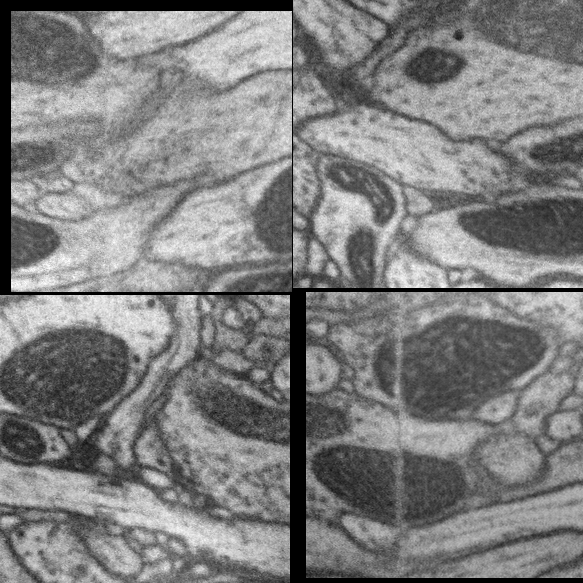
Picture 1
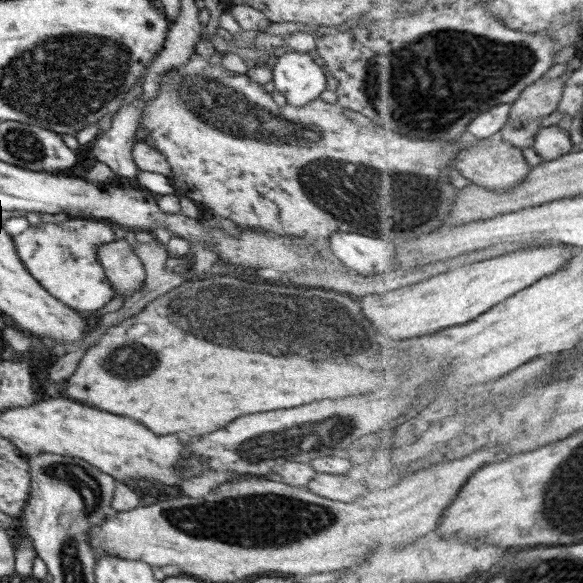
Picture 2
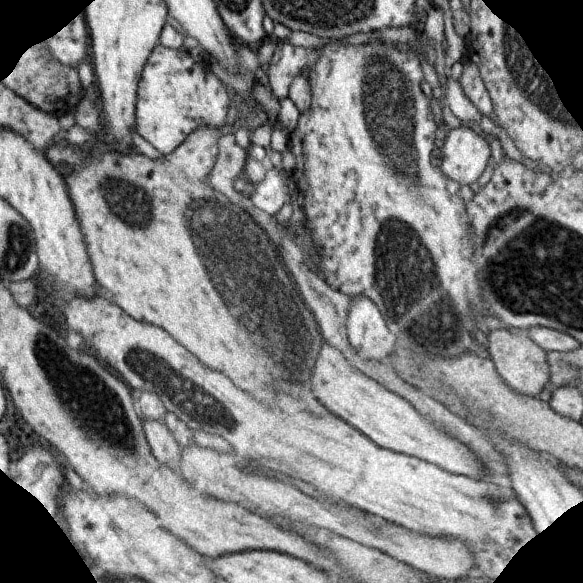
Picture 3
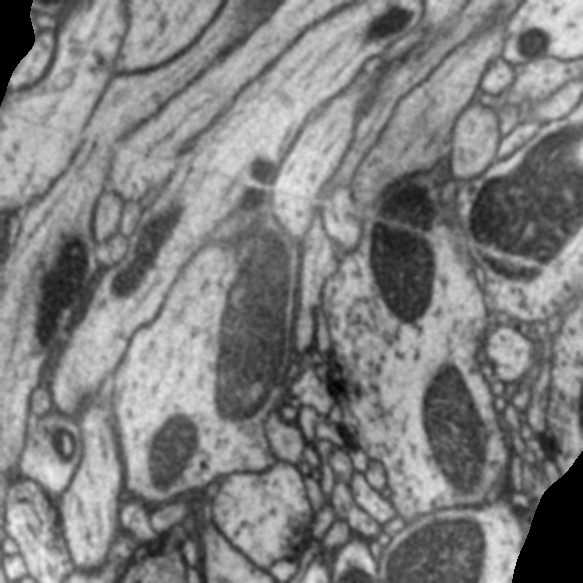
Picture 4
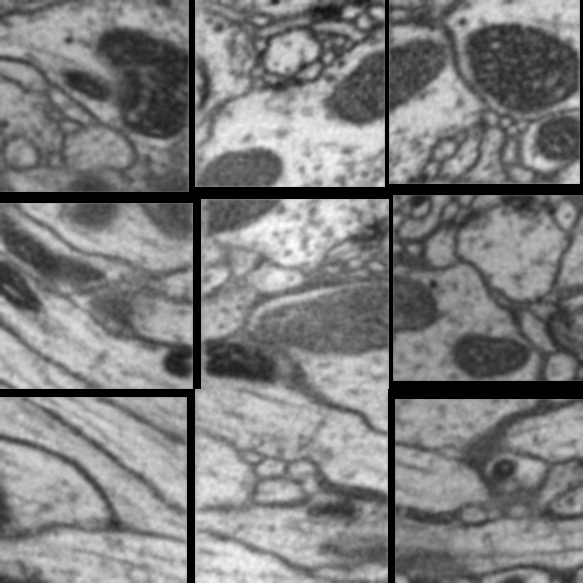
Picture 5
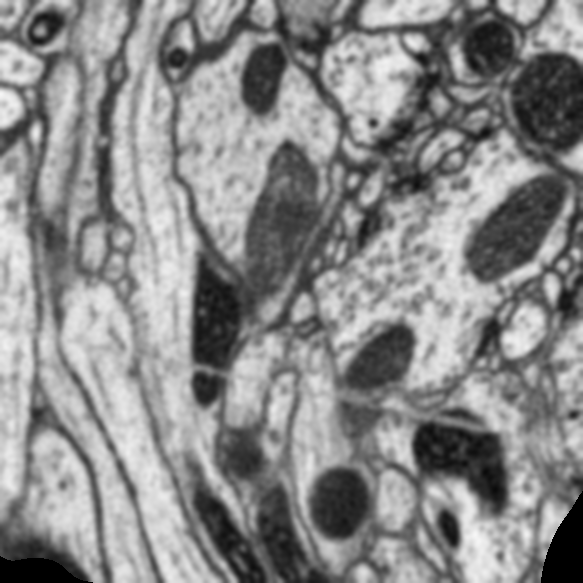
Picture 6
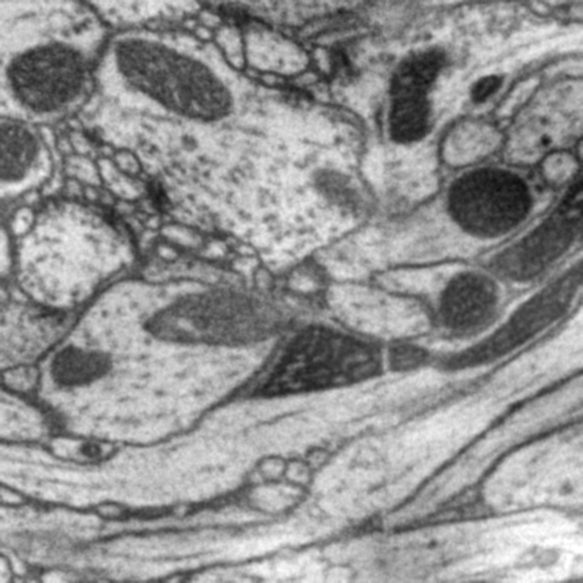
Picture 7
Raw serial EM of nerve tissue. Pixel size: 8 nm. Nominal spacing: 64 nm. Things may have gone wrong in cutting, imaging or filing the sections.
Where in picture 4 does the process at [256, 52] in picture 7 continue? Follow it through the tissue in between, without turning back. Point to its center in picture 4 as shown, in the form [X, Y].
[510, 353]

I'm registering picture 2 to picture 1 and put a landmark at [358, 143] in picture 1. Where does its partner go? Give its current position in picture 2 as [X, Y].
[66, 439]

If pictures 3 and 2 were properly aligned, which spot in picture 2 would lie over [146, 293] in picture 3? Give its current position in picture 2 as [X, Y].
[200, 405]

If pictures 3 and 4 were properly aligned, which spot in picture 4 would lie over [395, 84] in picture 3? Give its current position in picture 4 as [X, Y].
[468, 440]

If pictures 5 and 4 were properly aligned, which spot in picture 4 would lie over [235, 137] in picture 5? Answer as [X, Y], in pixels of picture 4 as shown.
[446, 282]

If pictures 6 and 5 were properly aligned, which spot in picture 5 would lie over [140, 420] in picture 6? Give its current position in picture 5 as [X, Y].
[126, 421]

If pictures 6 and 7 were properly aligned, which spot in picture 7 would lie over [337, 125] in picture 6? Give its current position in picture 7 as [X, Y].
[119, 282]

